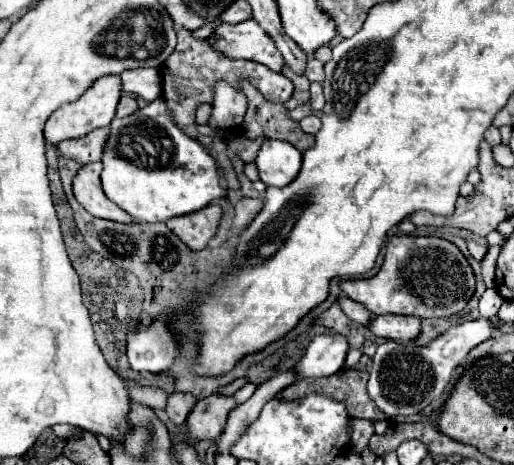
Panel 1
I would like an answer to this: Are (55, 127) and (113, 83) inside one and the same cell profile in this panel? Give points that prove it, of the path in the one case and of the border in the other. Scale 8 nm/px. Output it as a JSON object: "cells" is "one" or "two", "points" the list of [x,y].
{"cells":"one","points":[[97,109]]}

